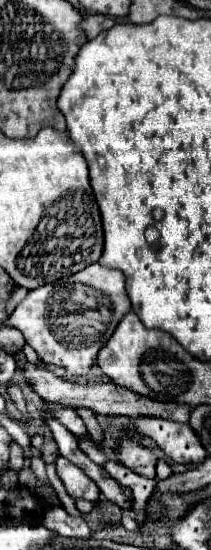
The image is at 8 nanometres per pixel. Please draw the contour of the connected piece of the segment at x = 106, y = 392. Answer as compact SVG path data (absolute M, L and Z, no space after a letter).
M25 365L25 379L33 385L33 389L39 393L41 399L53 401L53 403L61 403L61 405L69 405L69 407L87 407L97 415L129 415L129 417L139 417L139 415L149 415L149 417L163 417L163 419L171 419L171 421L181 421L187 423L189 419L189 405L181 405L181 403L165 403L165 401L153 401L149 397L139 399L137 393L133 393L131 389L119 387L117 383L103 383L103 385L79 385L79 383L71 383L65 381L53 373L49 373L47 369L43 369L41 365Z

